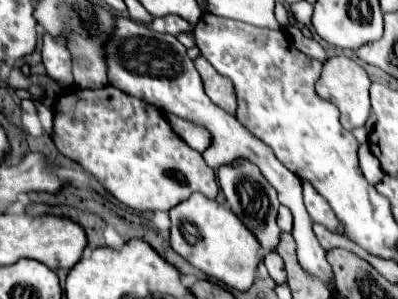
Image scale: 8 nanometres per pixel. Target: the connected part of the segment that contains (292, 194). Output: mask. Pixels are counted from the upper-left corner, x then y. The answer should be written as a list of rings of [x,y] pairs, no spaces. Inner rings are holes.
[[[115,17],[115,31],[109,35],[109,41],[105,41],[105,65],[107,65],[107,77],[109,85],[121,89],[123,93],[129,93],[131,97],[137,97],[145,103],[157,105],[157,109],[165,113],[179,115],[183,119],[189,119],[197,125],[203,125],[211,133],[217,135],[217,141],[211,143],[211,147],[205,153],[205,161],[211,169],[219,169],[223,165],[231,165],[235,161],[249,161],[259,167],[259,171],[265,175],[265,179],[277,189],[279,201],[289,207],[293,213],[293,237],[297,241],[297,257],[301,267],[317,275],[323,283],[327,283],[327,277],[331,277],[331,265],[325,259],[325,249],[319,245],[313,229],[311,219],[303,205],[301,195],[301,181],[285,169],[277,157],[271,153],[271,149],[257,141],[241,123],[219,109],[205,93],[203,81],[193,65],[193,61],[187,57],[187,49],[173,37],[173,35],[161,35],[155,31],[149,31],[147,27],[127,19],[127,17]],[[139,71],[139,73],[137,73]]]

